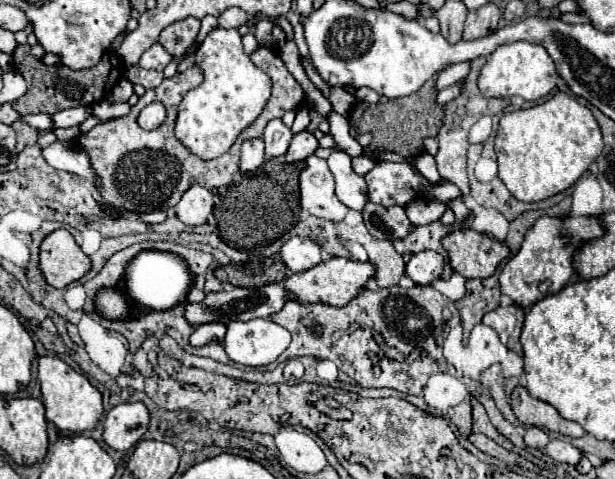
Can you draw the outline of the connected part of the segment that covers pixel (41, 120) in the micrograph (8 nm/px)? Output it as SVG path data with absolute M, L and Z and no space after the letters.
M29 114L29 116L23 116L21 120L37 130L53 130L55 128L53 118L49 114Z

